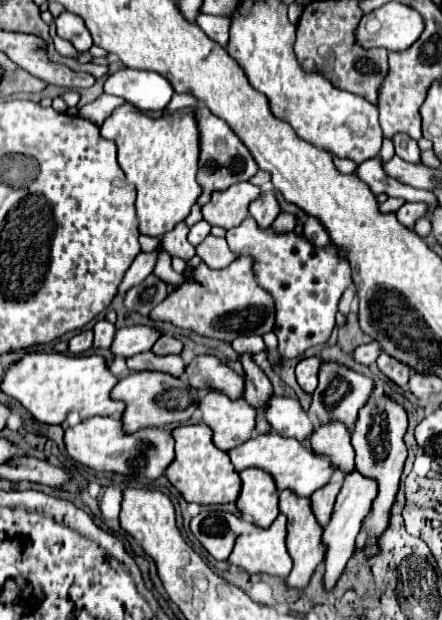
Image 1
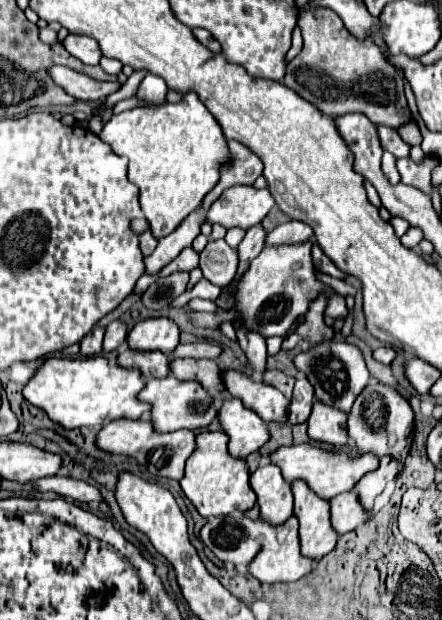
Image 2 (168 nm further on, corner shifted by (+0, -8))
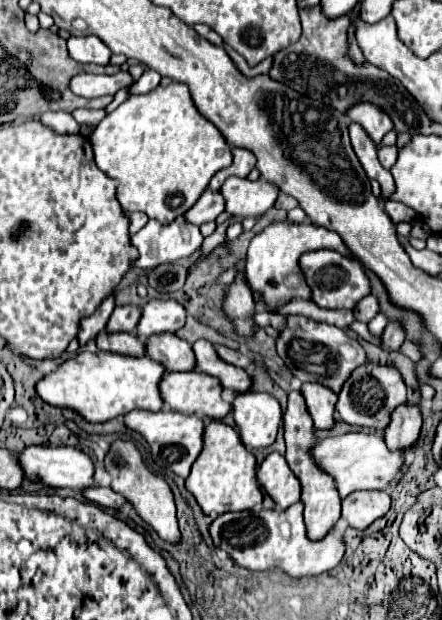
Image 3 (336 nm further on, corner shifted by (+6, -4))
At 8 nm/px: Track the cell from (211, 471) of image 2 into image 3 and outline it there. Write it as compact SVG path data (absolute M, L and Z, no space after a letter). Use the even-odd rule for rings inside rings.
M217 420L205 426L203 450L193 462L185 486L195 496L201 510L211 516L249 510L263 500L261 488L255 478L255 456L239 442L239 434L235 428L225 426Z

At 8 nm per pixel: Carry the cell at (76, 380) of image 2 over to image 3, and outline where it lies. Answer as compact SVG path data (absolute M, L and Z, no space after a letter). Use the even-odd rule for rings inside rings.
M79 352L75 358L65 360L57 370L47 374L35 384L35 392L49 406L69 408L85 422L107 422L131 410L157 412L163 406L157 384L165 368L151 358L133 358L113 352Z

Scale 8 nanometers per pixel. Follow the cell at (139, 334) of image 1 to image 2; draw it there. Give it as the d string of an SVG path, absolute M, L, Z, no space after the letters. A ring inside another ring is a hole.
M145 318L133 326L127 342L133 350L161 350L171 356L179 344L179 328L169 318Z

